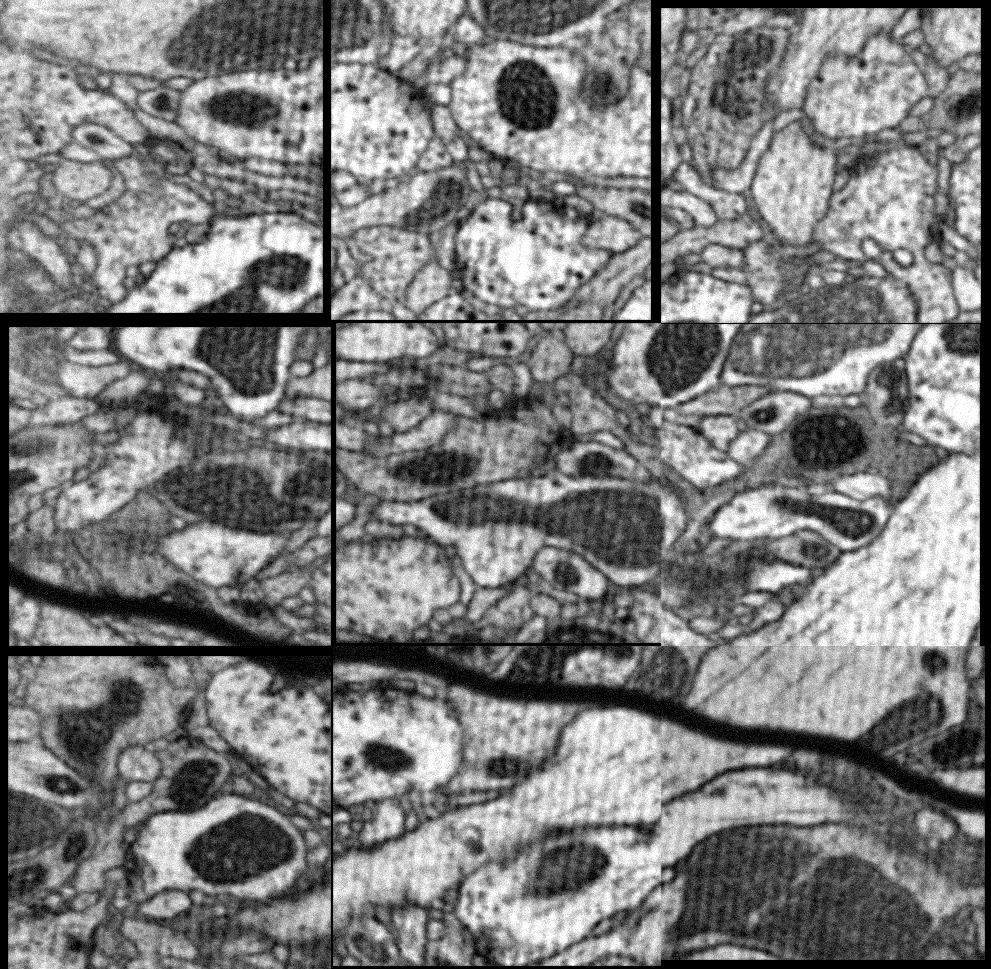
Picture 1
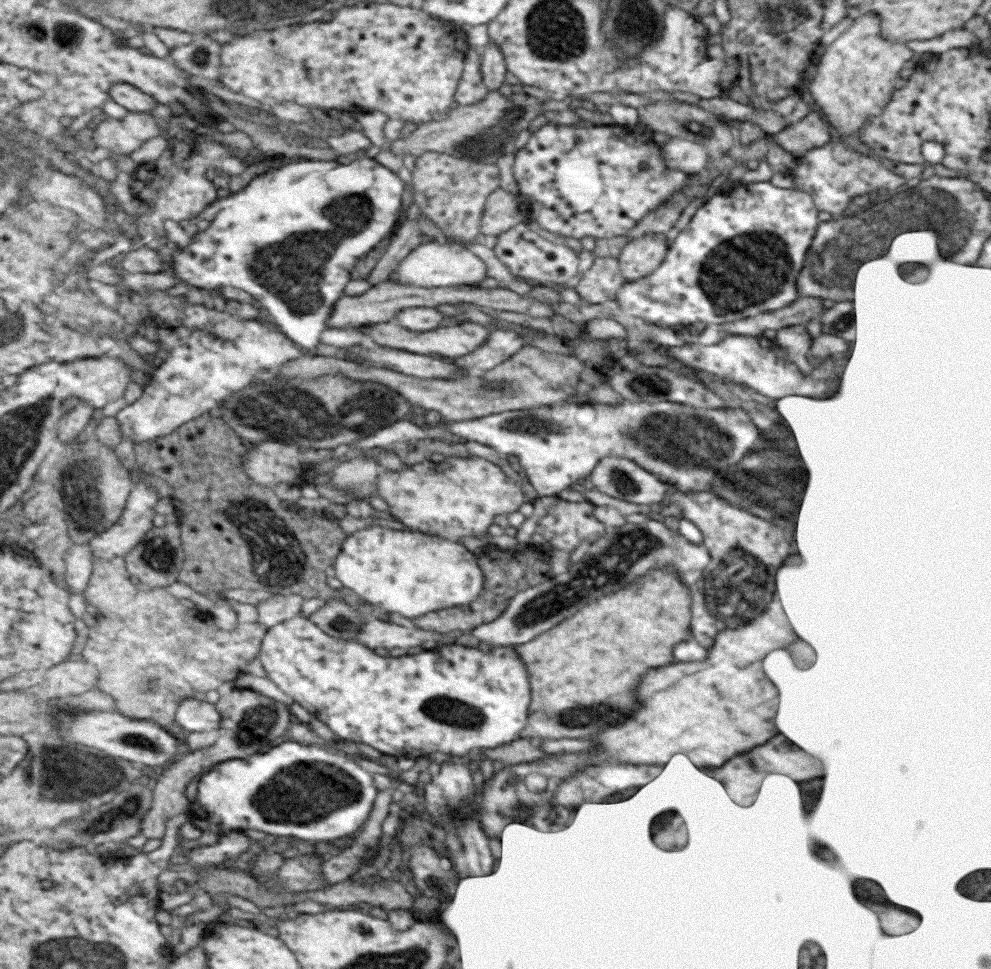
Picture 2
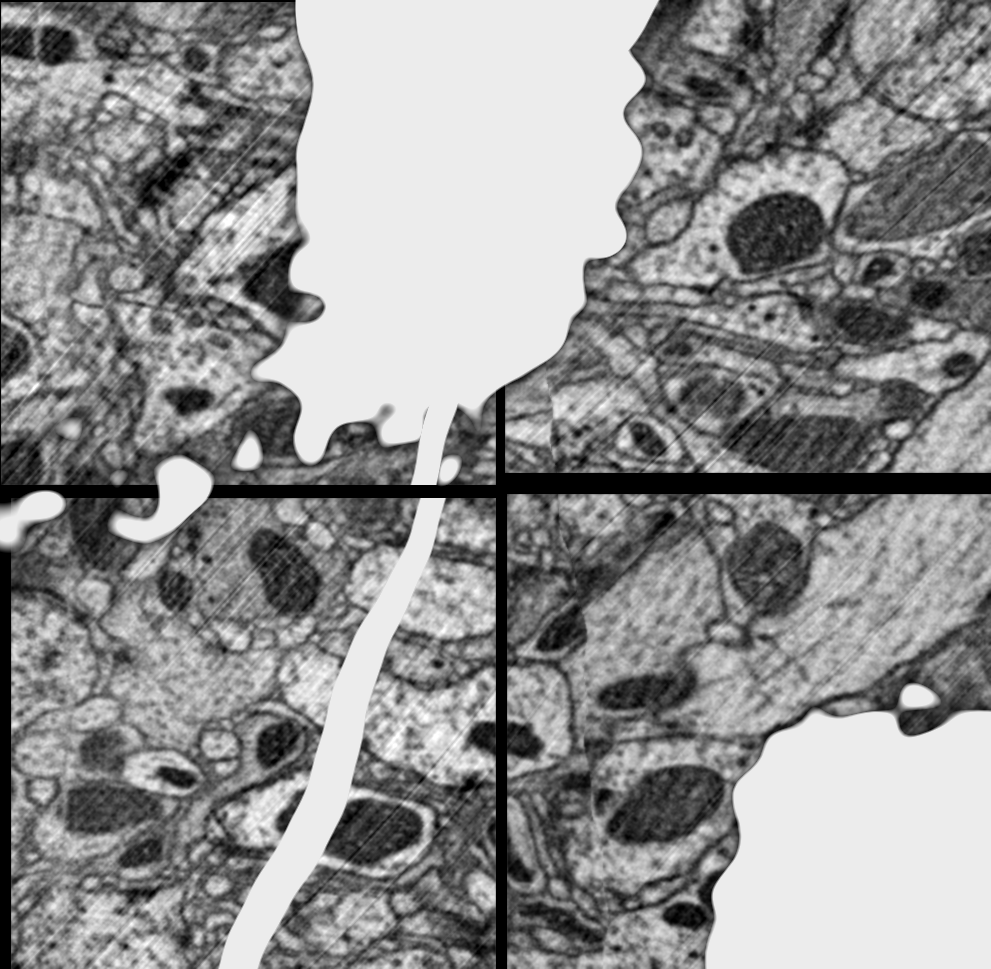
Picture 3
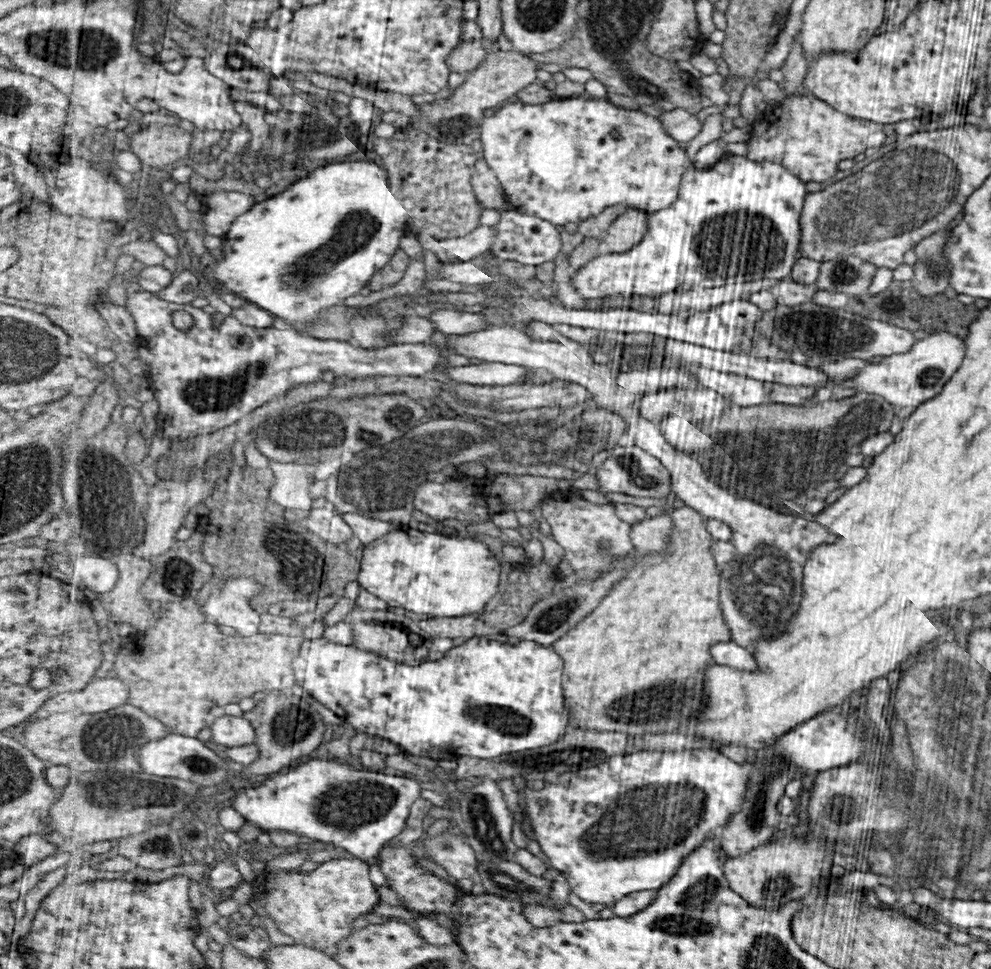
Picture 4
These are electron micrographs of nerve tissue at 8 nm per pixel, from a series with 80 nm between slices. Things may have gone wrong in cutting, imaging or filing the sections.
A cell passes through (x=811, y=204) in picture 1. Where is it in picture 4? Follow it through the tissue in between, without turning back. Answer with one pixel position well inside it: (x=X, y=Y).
(x=843, y=15)

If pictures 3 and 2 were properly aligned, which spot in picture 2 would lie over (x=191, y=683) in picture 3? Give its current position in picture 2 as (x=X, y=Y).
(x=170, y=651)

